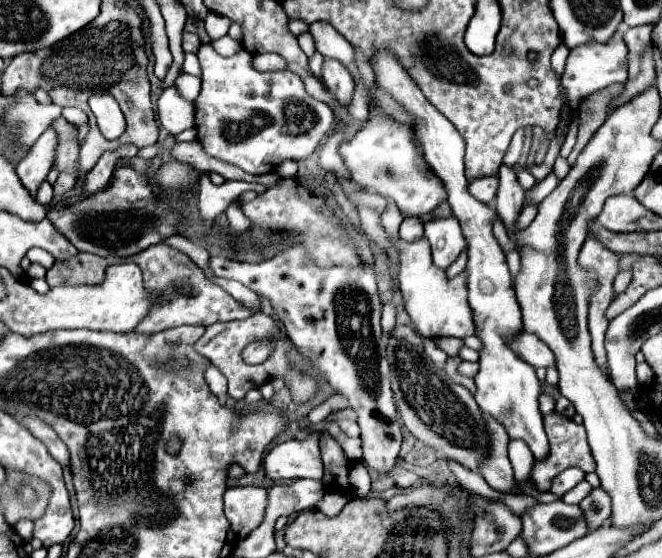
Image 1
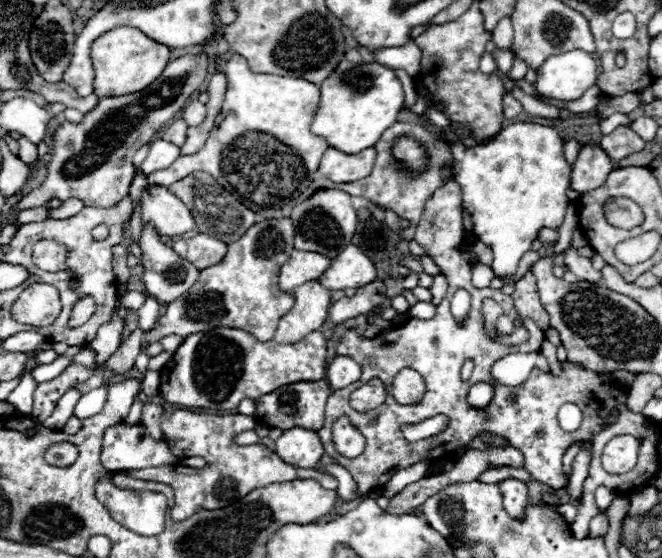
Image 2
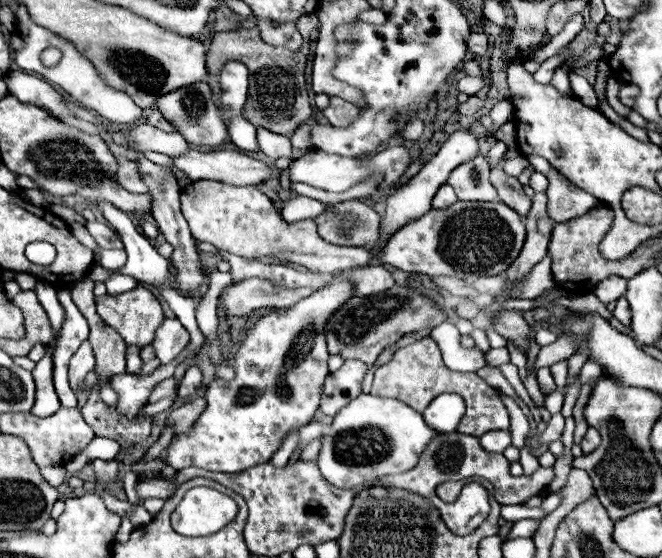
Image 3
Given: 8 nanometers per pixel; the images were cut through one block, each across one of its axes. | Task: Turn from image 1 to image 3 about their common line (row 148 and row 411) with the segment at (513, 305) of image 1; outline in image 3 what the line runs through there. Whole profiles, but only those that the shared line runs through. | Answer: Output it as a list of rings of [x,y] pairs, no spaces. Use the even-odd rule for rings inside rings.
[[[458,394],[436,396],[422,412],[422,416],[430,428],[438,432],[454,432],[464,416],[464,400]]]

